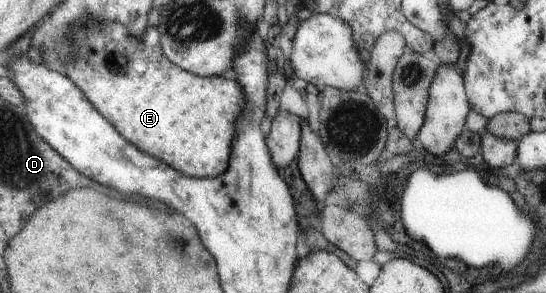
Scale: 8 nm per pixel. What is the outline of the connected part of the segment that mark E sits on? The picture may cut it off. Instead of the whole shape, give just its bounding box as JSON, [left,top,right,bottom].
[66,22,246,178]

